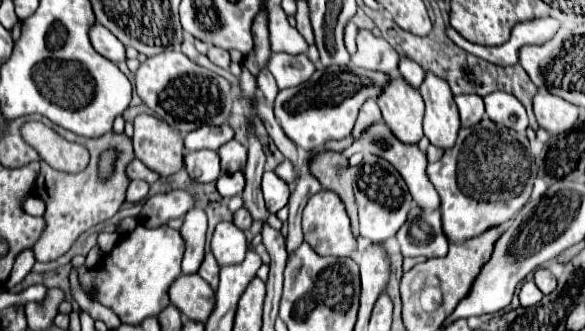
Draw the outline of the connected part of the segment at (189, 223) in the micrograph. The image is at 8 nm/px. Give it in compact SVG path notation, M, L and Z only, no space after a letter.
M192 208L184 216L184 226L180 230L182 238L186 240L186 252L182 260L182 274L198 272L202 258L204 258L204 236L206 236L206 212L202 208Z

